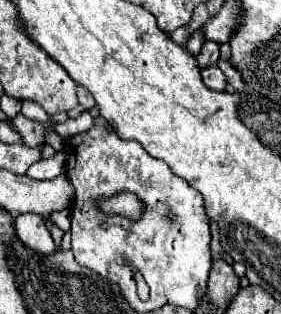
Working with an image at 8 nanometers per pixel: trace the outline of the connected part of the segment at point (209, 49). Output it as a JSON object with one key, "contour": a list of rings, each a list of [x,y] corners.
{"contour":[[[205,41],[203,47],[201,47],[201,53],[197,55],[199,69],[209,67],[209,65],[217,65],[217,59],[219,59],[219,47],[217,47],[217,43]]]}

